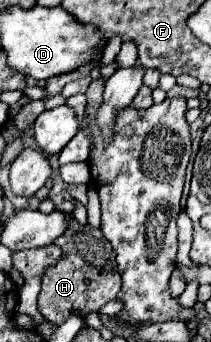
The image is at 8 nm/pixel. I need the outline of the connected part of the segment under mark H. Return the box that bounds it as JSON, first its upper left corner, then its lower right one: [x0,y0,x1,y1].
[39,220,121,326]

